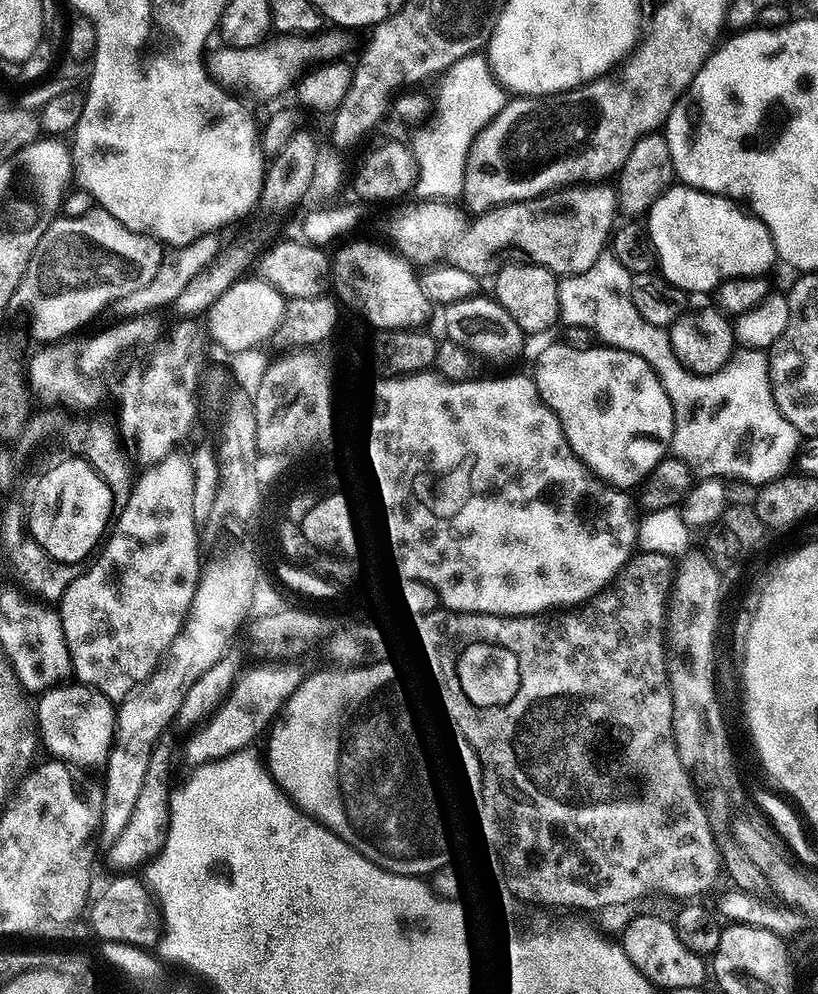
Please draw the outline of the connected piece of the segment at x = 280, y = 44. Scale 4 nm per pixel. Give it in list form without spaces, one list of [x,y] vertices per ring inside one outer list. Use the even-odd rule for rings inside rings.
[[[334,32],[326,33],[313,37],[281,37],[278,42],[267,40],[258,47],[250,48],[220,46],[220,49],[207,55],[208,75],[225,89],[242,88],[262,98],[274,98],[293,87],[305,66],[339,57],[336,55],[344,48],[343,38]]]

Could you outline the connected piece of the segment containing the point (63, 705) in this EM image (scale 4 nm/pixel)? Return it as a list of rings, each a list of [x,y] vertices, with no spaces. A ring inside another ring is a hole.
[[[60,682],[46,687],[39,693],[34,704],[34,720],[38,725],[38,736],[49,748],[51,755],[69,765],[103,765],[112,746],[116,728],[117,709],[113,701],[107,700],[101,692],[94,692],[79,682]]]

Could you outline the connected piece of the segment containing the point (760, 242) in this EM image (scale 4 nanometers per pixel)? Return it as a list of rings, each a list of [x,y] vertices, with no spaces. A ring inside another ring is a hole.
[[[679,182],[673,183],[648,209],[646,231],[656,251],[659,275],[689,294],[711,293],[728,280],[741,280],[744,276],[764,276],[778,260],[770,230],[758,217],[726,196],[715,196],[713,192],[703,192]]]

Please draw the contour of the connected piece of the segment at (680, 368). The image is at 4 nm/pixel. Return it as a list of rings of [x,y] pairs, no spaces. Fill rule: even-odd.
[[[605,254],[598,258],[598,262],[594,262],[594,266],[590,266],[590,270],[586,270],[582,274],[574,274],[573,276],[566,276],[560,280],[560,319],[566,325],[569,324],[572,328],[593,328],[598,335],[601,336],[605,345],[621,348],[627,352],[638,354],[645,360],[660,376],[660,381],[664,383],[664,388],[668,391],[668,397],[672,399],[672,408],[676,411],[676,429],[672,435],[671,451],[674,453],[675,459],[685,460],[689,468],[695,470],[701,477],[704,478],[719,478],[724,482],[731,482],[730,480],[745,480],[748,484],[756,484],[755,486],[763,486],[770,483],[771,480],[776,480],[779,476],[785,475],[793,467],[794,461],[800,451],[802,437],[800,431],[797,430],[793,424],[782,415],[776,405],[776,399],[772,393],[772,380],[768,376],[768,352],[759,348],[744,348],[732,359],[728,361],[728,365],[722,370],[710,374],[709,376],[700,376],[696,372],[690,371],[684,366],[684,363],[679,360],[674,350],[672,349],[672,342],[668,337],[665,329],[654,326],[650,322],[646,322],[646,318],[642,318],[642,314],[638,314],[638,306],[632,300],[632,282],[634,276],[626,270],[626,266],[622,266],[618,262],[618,258],[614,258],[611,254]]]

